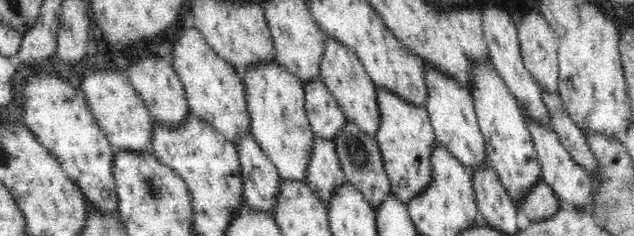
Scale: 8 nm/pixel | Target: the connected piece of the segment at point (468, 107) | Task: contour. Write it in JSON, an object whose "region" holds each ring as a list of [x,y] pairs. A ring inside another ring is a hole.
{"region":[[[423,63],[423,65],[429,93],[428,103],[424,108],[429,114],[436,141],[473,174],[475,169],[479,169],[485,163],[485,157],[488,157],[486,142],[477,121],[473,97],[470,91],[461,86],[459,82],[449,78],[443,72],[439,72],[439,70],[429,68],[433,67],[429,64]]]}

